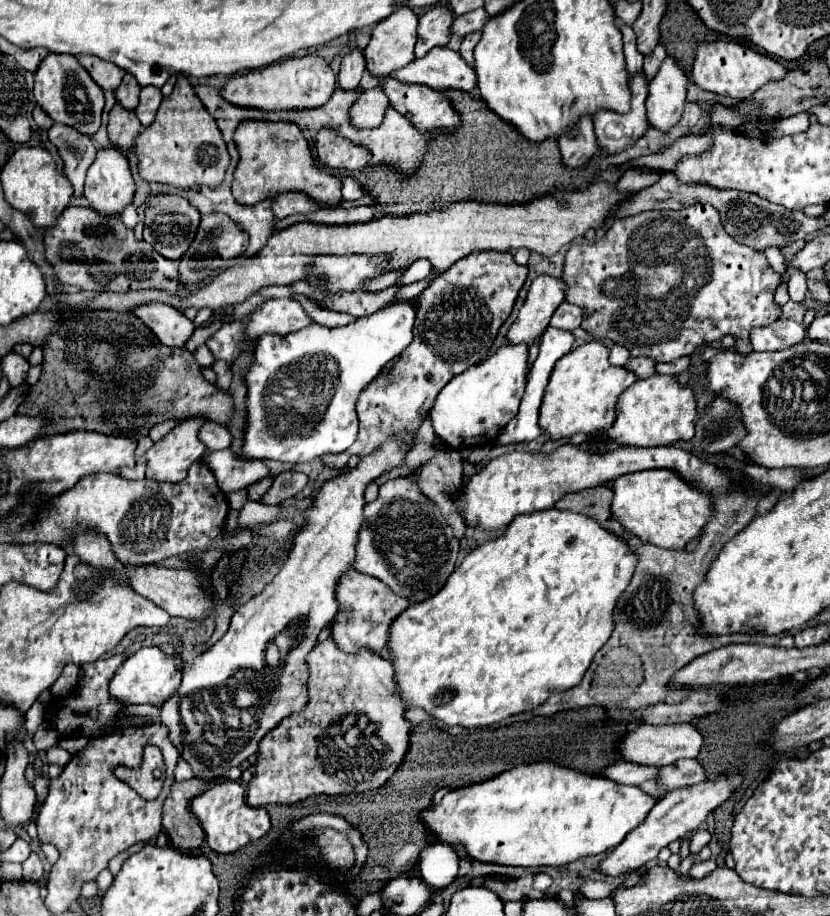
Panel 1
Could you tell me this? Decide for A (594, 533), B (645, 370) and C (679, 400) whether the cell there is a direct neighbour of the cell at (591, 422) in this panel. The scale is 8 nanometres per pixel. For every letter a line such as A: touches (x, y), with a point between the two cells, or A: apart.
A: apart
B: touches (631, 371)
C: touches (616, 405)

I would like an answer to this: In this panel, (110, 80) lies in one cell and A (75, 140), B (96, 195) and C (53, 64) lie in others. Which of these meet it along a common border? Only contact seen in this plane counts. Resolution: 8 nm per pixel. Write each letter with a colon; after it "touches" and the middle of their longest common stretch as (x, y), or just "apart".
A: apart
B: apart
C: touches (90, 74)

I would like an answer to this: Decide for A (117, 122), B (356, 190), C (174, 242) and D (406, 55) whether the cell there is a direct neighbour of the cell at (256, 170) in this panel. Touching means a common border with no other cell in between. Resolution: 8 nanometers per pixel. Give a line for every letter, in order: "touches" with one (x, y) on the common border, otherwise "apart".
A: apart
B: touches (340, 190)
C: apart
D: apart

